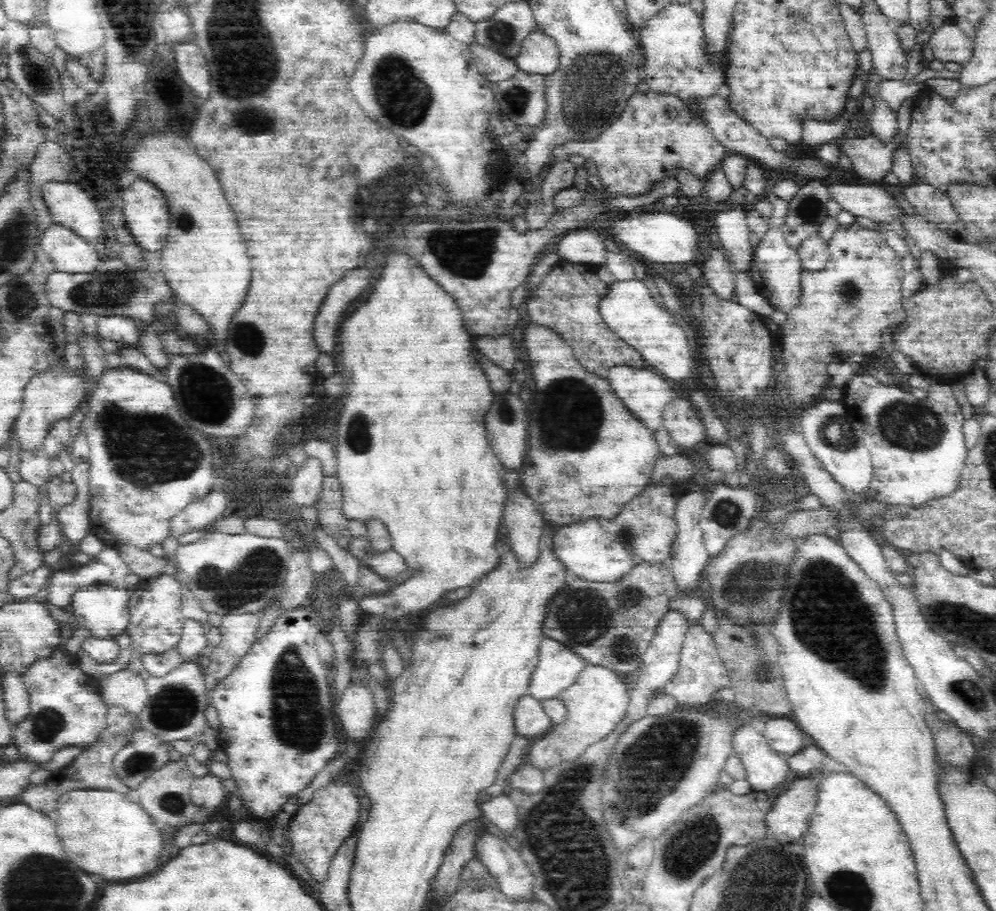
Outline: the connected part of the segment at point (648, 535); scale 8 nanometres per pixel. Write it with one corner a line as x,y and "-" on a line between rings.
664,484
653,489
648,486
636,500
626,505
616,520
592,518
590,521
555,527
549,539
550,551
568,572
596,581
618,578
640,558
666,558
676,532
672,510
676,496
673,484
672,487

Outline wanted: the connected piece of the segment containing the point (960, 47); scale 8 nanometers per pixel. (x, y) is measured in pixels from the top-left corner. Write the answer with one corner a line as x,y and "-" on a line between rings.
944,23
930,36
929,44
933,48
936,58
943,63
965,63
973,54
973,42
958,26

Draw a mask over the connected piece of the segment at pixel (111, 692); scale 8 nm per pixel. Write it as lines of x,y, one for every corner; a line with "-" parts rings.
124,667
101,680
105,703
116,703
136,714
149,697
149,690
140,674

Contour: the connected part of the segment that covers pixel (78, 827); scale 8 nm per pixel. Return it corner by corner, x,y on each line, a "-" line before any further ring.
76,789
62,792
57,800
55,821
60,843
66,848
66,854
86,872
96,872
102,878
126,880
142,876
158,866
158,852
163,848
161,828
138,802
130,802
126,795
100,789

